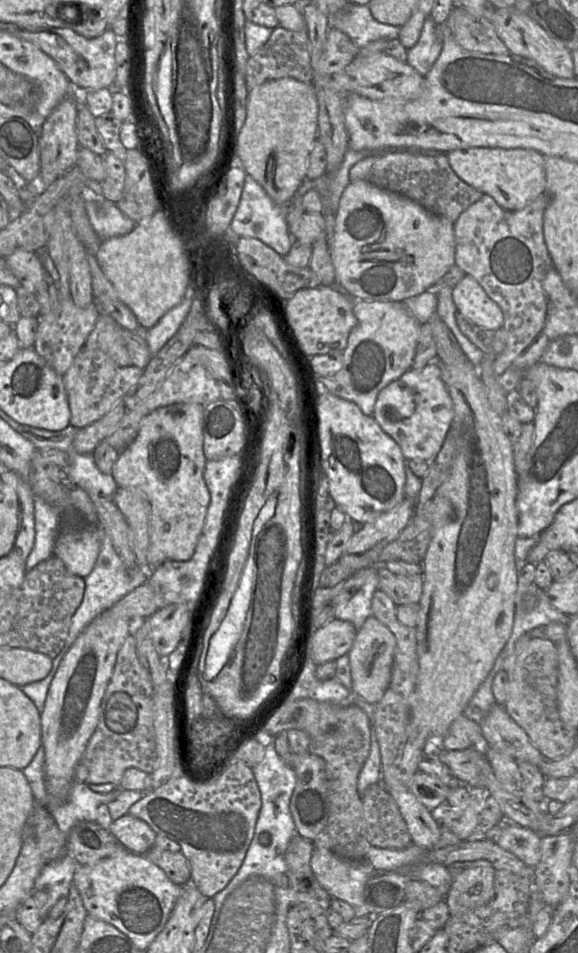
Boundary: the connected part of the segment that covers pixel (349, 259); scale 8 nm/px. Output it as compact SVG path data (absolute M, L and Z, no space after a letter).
M364 180L351 181L344 189L335 215L331 247L336 286L354 300L404 301L437 284L455 265L453 223L419 203Z

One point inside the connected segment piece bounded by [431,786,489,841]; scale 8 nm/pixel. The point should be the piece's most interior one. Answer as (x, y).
(462, 821)

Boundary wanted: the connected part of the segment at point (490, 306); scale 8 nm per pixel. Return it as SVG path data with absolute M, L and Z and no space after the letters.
M465 275L454 287L452 298L458 312L465 319L490 330L504 324L502 309L470 275Z

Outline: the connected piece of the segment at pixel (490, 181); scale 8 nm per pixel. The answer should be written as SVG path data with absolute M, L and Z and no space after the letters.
M470 147L445 154L461 180L492 197L506 210L521 210L546 194L545 159L548 157L535 150Z

